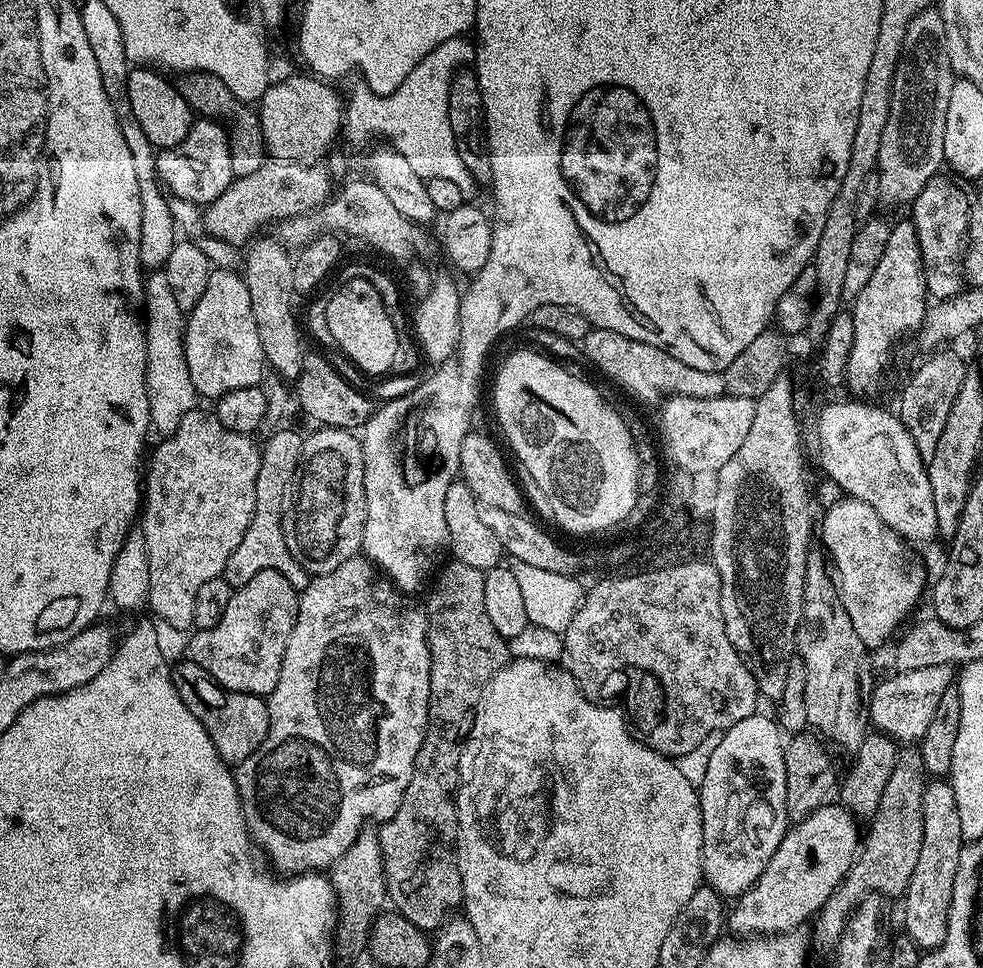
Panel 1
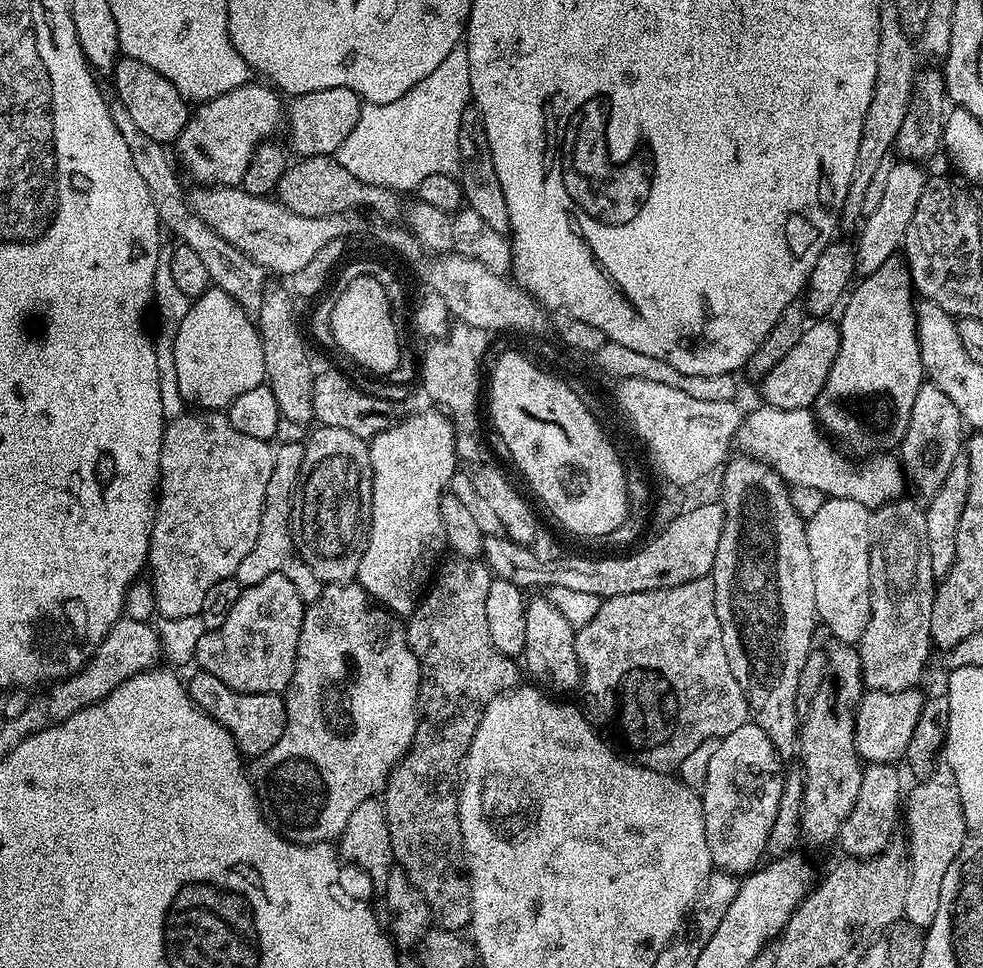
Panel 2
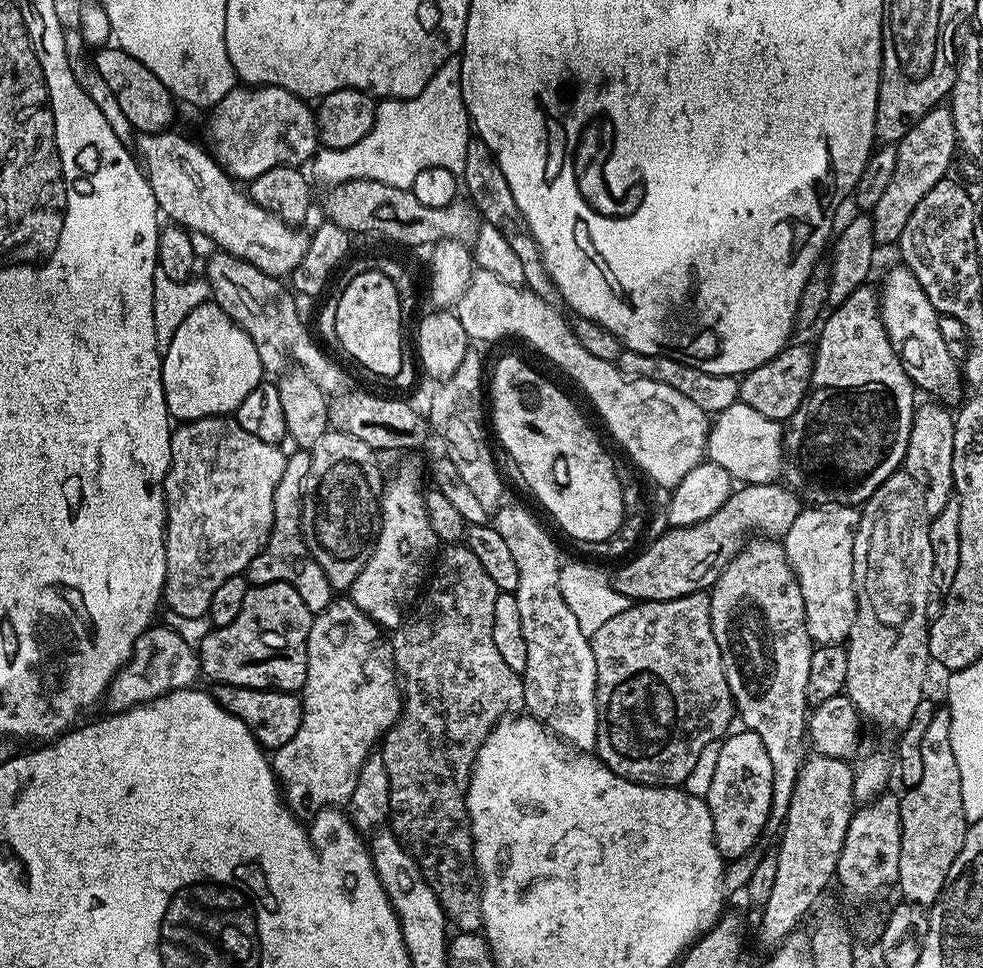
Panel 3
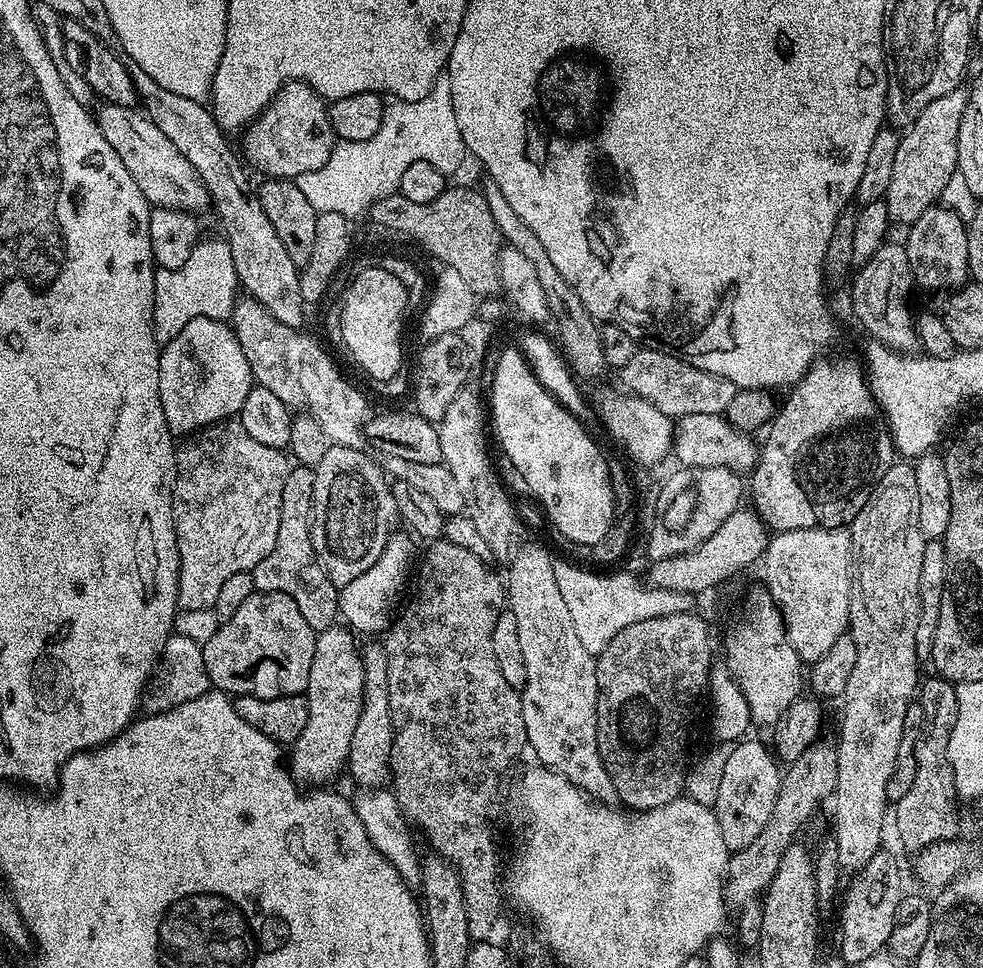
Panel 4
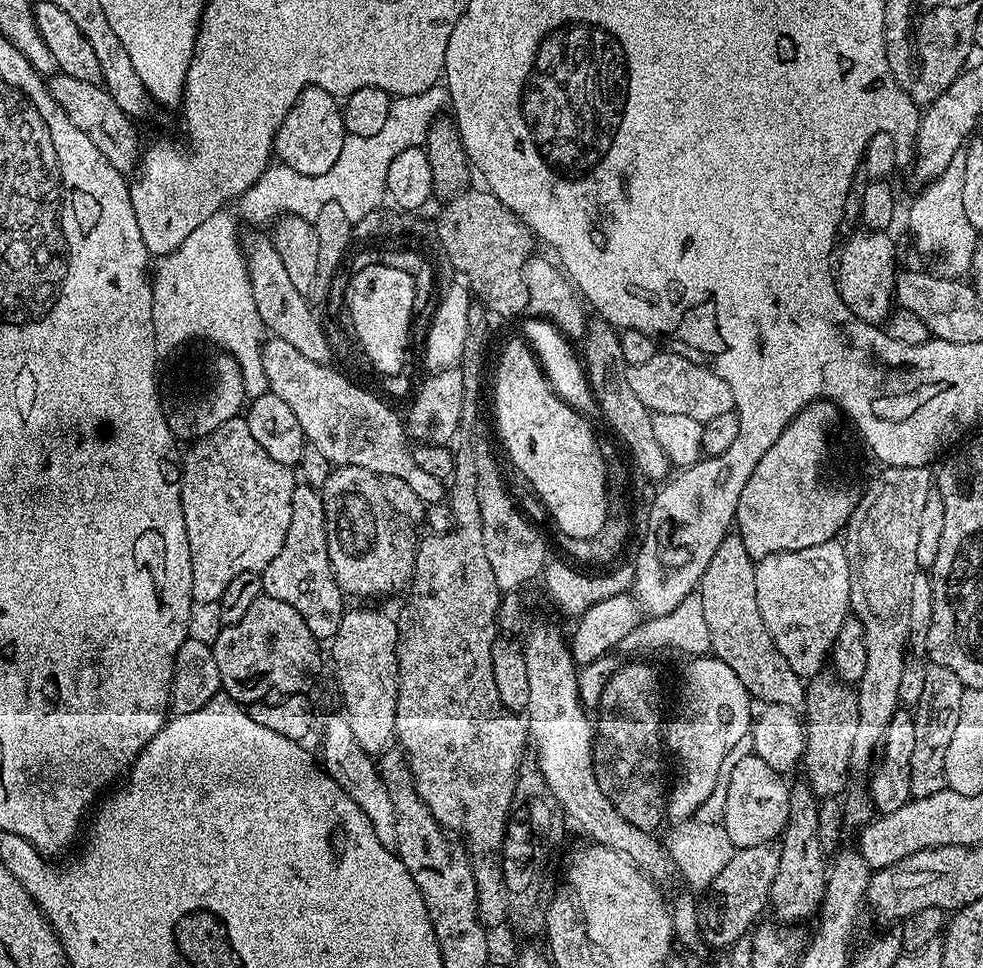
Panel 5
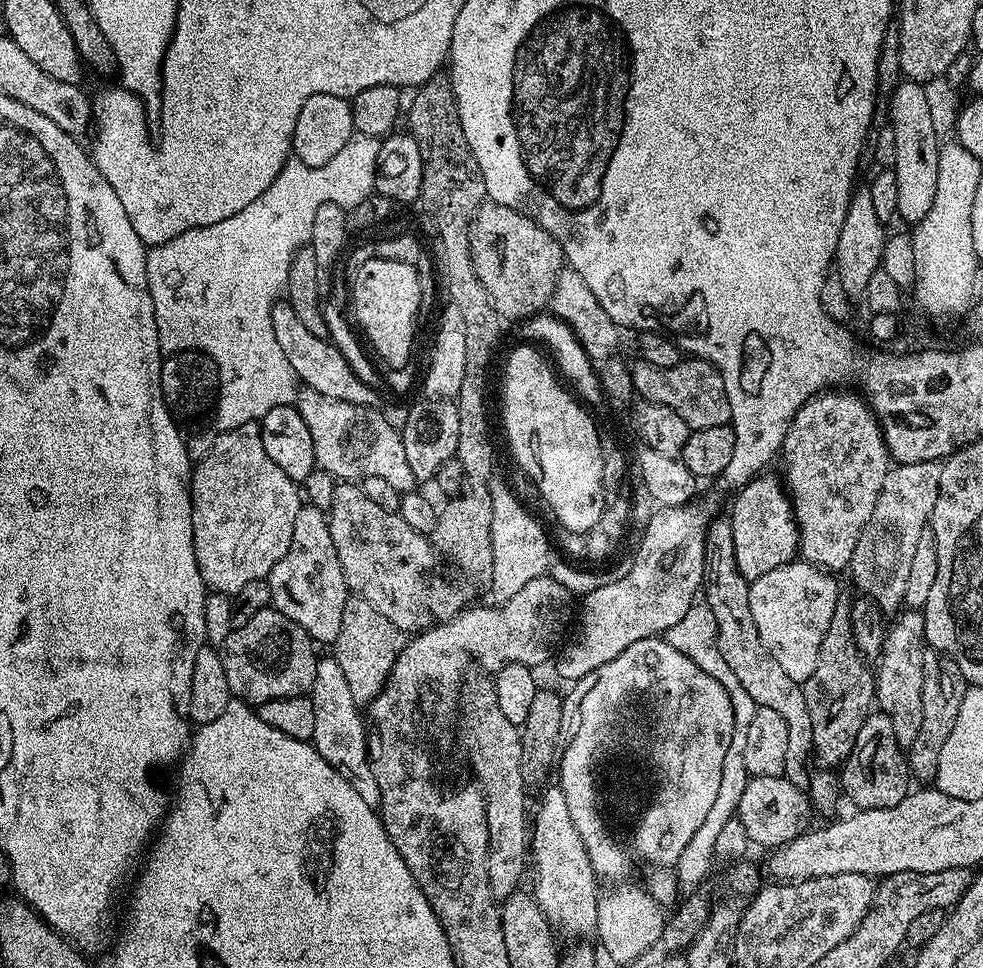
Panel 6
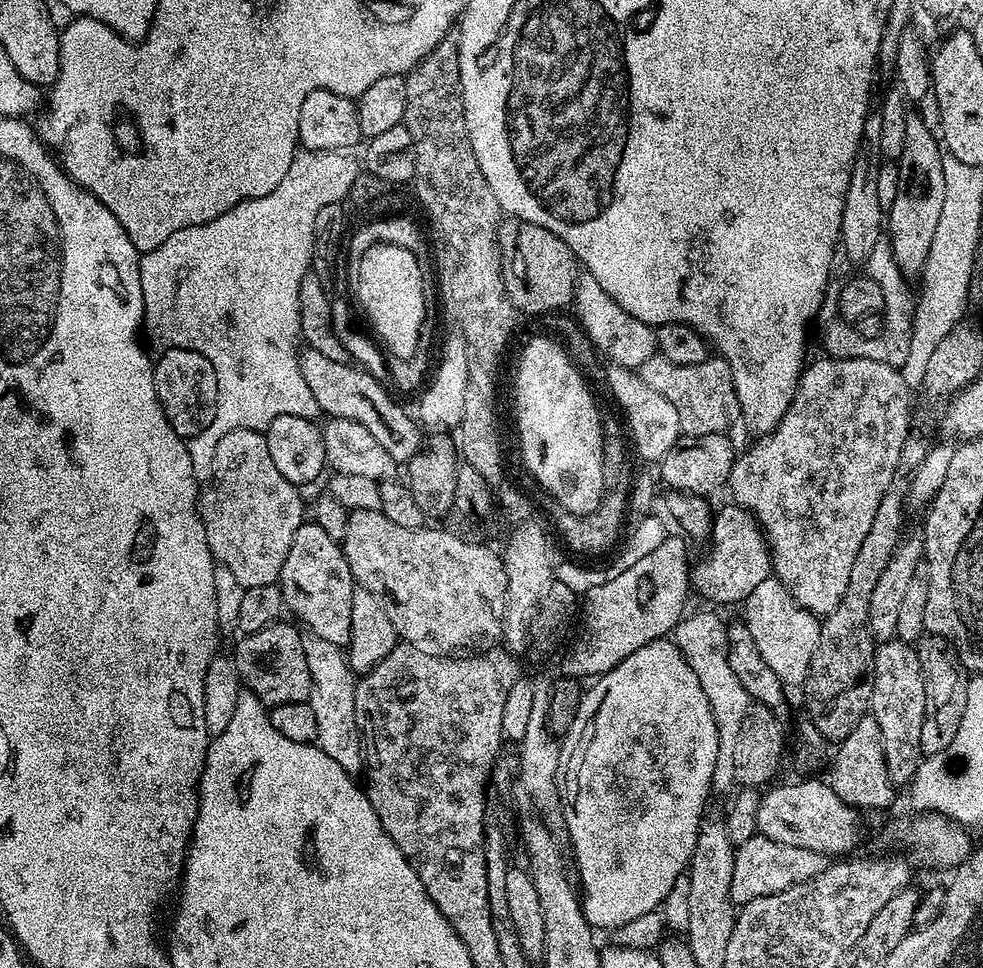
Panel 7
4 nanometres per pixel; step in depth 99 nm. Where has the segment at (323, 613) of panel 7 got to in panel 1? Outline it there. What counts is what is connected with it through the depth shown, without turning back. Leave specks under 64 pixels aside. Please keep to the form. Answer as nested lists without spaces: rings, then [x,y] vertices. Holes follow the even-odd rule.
[[[284,428],[276,432],[260,448],[260,465],[258,466],[258,482],[254,482],[254,514],[250,518],[250,526],[246,526],[246,534],[234,554],[224,567],[223,578],[233,590],[240,588],[254,574],[262,570],[278,570],[297,590],[302,590],[310,579],[310,573],[300,565],[286,547],[286,538],[280,523],[284,517],[286,493],[292,487],[292,479],[298,466],[298,458],[302,454],[304,436],[292,428]]]

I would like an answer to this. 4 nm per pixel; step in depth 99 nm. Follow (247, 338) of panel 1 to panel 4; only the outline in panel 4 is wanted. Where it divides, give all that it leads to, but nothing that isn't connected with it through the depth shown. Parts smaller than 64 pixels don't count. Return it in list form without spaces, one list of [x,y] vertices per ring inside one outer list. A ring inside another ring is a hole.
[[[194,318],[178,330],[178,334],[167,341],[160,350],[158,366],[158,390],[162,410],[166,414],[166,426],[173,437],[184,438],[201,428],[209,428],[219,420],[233,419],[242,410],[242,402],[246,402],[246,394],[254,386],[254,377],[250,370],[250,362],[246,354],[242,354],[242,346],[236,333],[223,320],[214,318]]]

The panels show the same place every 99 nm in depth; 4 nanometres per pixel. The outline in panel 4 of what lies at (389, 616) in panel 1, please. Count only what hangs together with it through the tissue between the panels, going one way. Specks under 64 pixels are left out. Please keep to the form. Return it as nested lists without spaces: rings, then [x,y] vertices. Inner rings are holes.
[[[333,626],[326,629],[325,632],[319,633],[316,637],[316,649],[314,650],[314,666],[310,666],[310,682],[308,683],[307,698],[308,698],[308,717],[306,718],[306,730],[302,730],[302,734],[298,734],[298,738],[290,745],[290,752],[292,752],[292,760],[290,756],[290,771],[292,779],[296,781],[297,785],[305,786],[304,784],[312,784],[308,786],[328,786],[332,779],[335,778],[339,772],[345,771],[348,763],[348,755],[350,754],[350,738],[354,734],[354,726],[358,726],[358,718],[360,711],[364,705],[364,657],[358,651],[358,644],[356,648],[357,637],[353,635],[347,627]]]

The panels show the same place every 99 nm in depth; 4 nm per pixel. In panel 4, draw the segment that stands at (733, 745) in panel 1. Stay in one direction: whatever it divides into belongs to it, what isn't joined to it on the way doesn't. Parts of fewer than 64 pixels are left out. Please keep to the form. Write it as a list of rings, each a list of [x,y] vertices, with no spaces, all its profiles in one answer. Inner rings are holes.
[[[741,739],[732,748],[730,758],[726,758],[726,771],[722,774],[714,805],[718,826],[722,830],[722,842],[726,842],[729,853],[750,846],[750,842],[762,834],[762,826],[766,826],[766,822],[770,822],[770,814],[774,814],[774,802],[782,779],[777,757],[769,749],[768,753],[758,741],[748,739]]]

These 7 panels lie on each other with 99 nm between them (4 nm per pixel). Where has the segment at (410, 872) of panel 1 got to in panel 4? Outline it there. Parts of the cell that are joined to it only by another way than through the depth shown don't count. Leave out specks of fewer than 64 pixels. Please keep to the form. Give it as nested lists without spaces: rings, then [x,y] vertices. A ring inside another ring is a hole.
[[[443,538],[435,539],[427,545],[428,549],[424,552],[424,561],[419,561],[418,572],[420,568],[420,577],[416,580],[416,597],[412,600],[412,605],[405,610],[401,611],[399,615],[393,619],[391,628],[388,629],[386,635],[383,637],[382,643],[384,645],[384,653],[388,659],[388,697],[390,698],[390,714],[392,715],[392,749],[390,750],[390,766],[392,767],[392,778],[390,781],[391,791],[395,792],[398,798],[398,806],[404,811],[404,818],[408,821],[409,825],[417,833],[420,832],[428,839],[428,844],[435,855],[440,856],[443,860],[447,860],[457,872],[460,873],[460,881],[464,884],[464,901],[468,904],[468,933],[473,942],[488,942],[493,939],[492,931],[496,928],[496,923],[500,920],[500,900],[502,904],[502,868],[500,872],[500,860],[496,857],[496,840],[492,837],[492,828],[488,825],[488,819],[492,816],[492,803],[496,800],[496,795],[500,792],[500,779],[504,776],[504,771],[512,764],[512,759],[519,754],[520,751],[525,751],[528,739],[526,738],[526,722],[522,722],[522,702],[520,701],[520,692],[510,686],[506,682],[506,678],[502,678],[502,674],[498,671],[498,662],[494,659],[494,645],[492,643],[492,635],[494,634],[494,622],[498,622],[498,614],[505,607],[506,604],[506,588],[500,580],[491,572],[489,561],[478,558],[478,554],[470,554],[470,550],[464,549],[462,546],[454,546],[454,542],[445,540]]]

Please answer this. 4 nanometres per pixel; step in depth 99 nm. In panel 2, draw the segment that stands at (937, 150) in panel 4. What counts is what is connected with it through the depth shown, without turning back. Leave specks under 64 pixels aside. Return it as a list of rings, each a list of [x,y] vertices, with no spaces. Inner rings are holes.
[[[897,162],[888,169],[886,178],[886,194],[882,194],[882,203],[878,205],[874,214],[864,216],[864,225],[860,228],[860,237],[854,240],[854,251],[856,254],[856,276],[863,278],[874,274],[882,262],[886,262],[892,256],[901,251],[904,243],[904,235],[910,220],[914,215],[918,198],[922,198],[922,190],[926,183],[926,175],[919,163]]]

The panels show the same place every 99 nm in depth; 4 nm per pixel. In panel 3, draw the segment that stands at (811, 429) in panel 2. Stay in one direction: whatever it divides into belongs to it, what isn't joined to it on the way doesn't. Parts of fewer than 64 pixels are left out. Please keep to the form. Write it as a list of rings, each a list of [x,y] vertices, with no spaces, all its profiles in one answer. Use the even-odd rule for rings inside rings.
[[[739,402],[731,404],[726,406],[726,410],[715,413],[714,419],[711,421],[708,430],[707,459],[715,467],[729,472],[733,481],[739,482],[741,485],[773,483],[782,472],[782,461],[785,459],[785,431],[785,425],[781,421],[766,418],[745,404]]]

